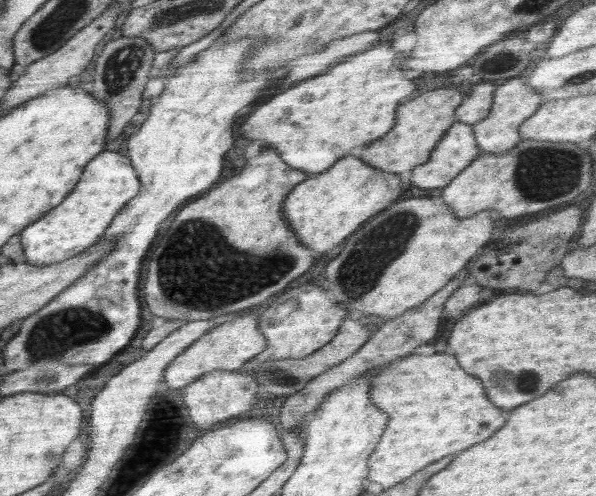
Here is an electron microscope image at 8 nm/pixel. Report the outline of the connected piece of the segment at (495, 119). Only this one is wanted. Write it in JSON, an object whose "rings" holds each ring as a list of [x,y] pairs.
{"rings":[[[523,71],[519,77],[513,77],[501,85],[497,85],[493,95],[493,106],[488,116],[478,121],[477,125],[472,126],[475,142],[481,153],[505,153],[513,149],[521,141],[519,127],[545,102],[541,94],[537,94],[533,87],[526,84],[526,77],[527,73]]]}

